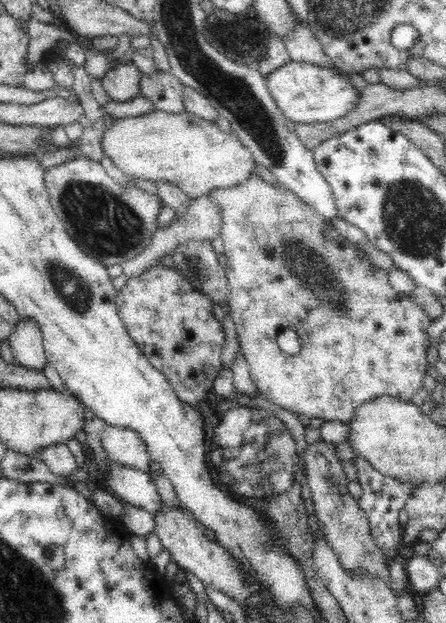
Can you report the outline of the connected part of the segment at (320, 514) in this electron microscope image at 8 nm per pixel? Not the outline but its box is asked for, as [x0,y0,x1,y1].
[302,440,389,582]

